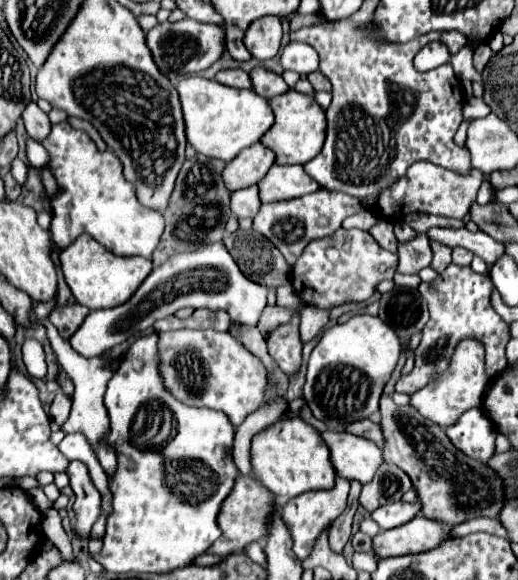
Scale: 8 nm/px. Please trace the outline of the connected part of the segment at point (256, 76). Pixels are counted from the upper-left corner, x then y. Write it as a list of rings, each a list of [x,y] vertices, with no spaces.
[[[255,67],[251,69],[249,73],[251,77],[251,83],[253,83],[253,89],[261,95],[261,97],[275,97],[275,95],[281,95],[285,93],[289,87],[285,85],[283,77],[269,71],[269,69],[263,69],[263,67]]]

